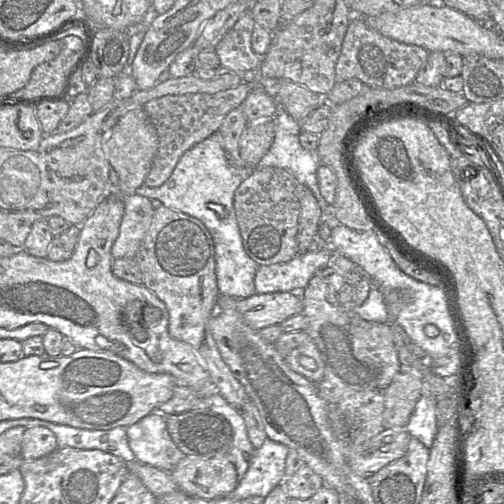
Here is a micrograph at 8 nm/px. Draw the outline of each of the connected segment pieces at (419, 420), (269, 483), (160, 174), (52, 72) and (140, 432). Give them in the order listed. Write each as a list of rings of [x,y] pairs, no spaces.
[[[425,389],[405,428],[411,437],[417,438],[428,449],[432,447],[438,431],[436,406],[435,395]]]
[[[267,438],[251,457],[248,469],[237,487],[226,496],[230,500],[252,496],[265,498],[285,481],[285,461],[289,448]]]
[[[242,82],[235,88],[212,94],[165,95],[147,102],[143,109],[157,131],[159,145],[144,185],[160,187],[166,182],[182,155],[197,143],[218,132],[225,116],[240,106],[256,86],[254,82]]]
[[[68,35],[58,40],[61,46],[59,55],[51,61],[36,66],[28,83],[16,96],[34,98],[43,95],[57,95],[61,92],[65,76],[76,62],[82,50],[82,40],[79,37]]]
[[[154,411],[126,427],[126,433],[138,462],[169,473],[185,455],[172,441],[166,417]]]

